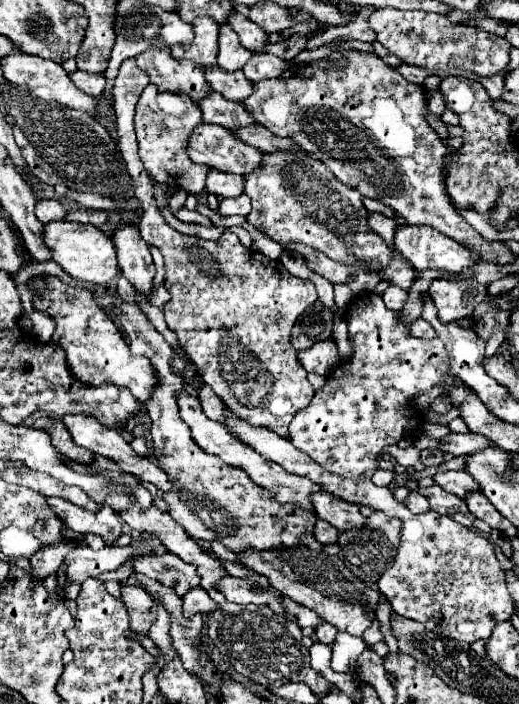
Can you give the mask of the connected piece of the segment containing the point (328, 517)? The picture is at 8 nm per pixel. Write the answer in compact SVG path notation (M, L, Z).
M329 493L313 495L313 507L315 507L315 513L319 519L329 521L339 531L359 529L367 523L367 517L361 515L361 511L355 503L343 501L339 497L329 495Z

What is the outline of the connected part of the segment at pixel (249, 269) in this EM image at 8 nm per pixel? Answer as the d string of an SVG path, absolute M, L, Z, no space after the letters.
M125 59L125 61L123 61L123 67L119 69L119 75L117 75L117 79L115 79L113 95L115 95L115 115L117 115L117 141L119 141L119 149L121 149L121 153L123 153L125 163L127 163L127 171L131 173L131 177L133 177L133 181L135 181L135 187L137 187L137 189L135 189L135 197L137 197L137 201L139 201L141 207L143 207L143 217L141 217L139 231L141 231L141 237L145 239L145 243L155 245L155 247L163 253L163 257L165 257L165 271L167 271L167 273L165 273L165 289L171 293L169 303L165 303L165 307L163 307L163 311L165 311L165 323L167 323L167 327L169 327L171 331L177 333L179 345L189 353L189 357L191 357L191 361L197 365L203 381L211 385L211 389L215 391L215 395L217 395L231 411L235 411L237 415L241 415L241 419L249 421L251 425L263 425L263 427L275 431L277 435L287 437L287 435L289 435L289 433L287 433L287 425L291 423L293 415L295 415L301 407L307 407L309 401L313 399L313 393L315 393L315 387L307 381L307 371L303 369L303 365L301 365L301 361L299 361L299 353L297 353L297 351L293 349L293 345L289 343L289 333L291 333L293 323L297 321L297 317L299 317L313 301L317 301L315 285L309 283L309 281L297 279L295 275L291 275L291 273L281 265L281 261L271 261L271 259L267 259L267 257L265 257L263 253L259 253L259 251L243 249L243 245L239 243L239 239L237 239L235 233L225 233L225 235L221 235L217 241L203 241L203 239L197 239L197 237L191 237L191 235L183 235L183 233L171 229L171 227L165 223L163 215L159 213L159 209L155 207L155 201L153 201L153 185L149 183L149 179L145 179L147 173L145 173L143 163L141 163L141 159L139 159L139 155L137 155L137 139L135 139L135 129L133 129L135 103L137 103L141 91L143 91L147 85L149 85L149 79L147 79L147 75L135 65L135 59Z

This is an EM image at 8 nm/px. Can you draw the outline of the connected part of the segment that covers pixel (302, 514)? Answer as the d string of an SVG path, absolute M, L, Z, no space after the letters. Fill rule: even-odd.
M121 297L113 303L113 313L117 315L123 331L129 335L129 349L133 355L143 355L151 361L153 371L157 373L157 385L145 403L151 417L151 447L159 459L159 467L175 483L171 493L165 493L163 499L169 505L169 515L185 527L185 531L197 541L219 541L233 553L243 553L247 547L255 551L275 551L283 553L289 549L303 547L301 537L313 535L313 525L317 517L311 511L301 511L293 505L281 505L265 491L251 481L251 477L215 455L205 453L191 437L189 425L181 419L177 411L177 391L183 387L183 377L173 371L171 357L173 349L167 345L163 335L155 331L145 313L137 303L127 303Z

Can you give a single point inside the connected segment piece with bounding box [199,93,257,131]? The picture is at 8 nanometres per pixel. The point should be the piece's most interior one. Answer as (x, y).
(216, 110)

